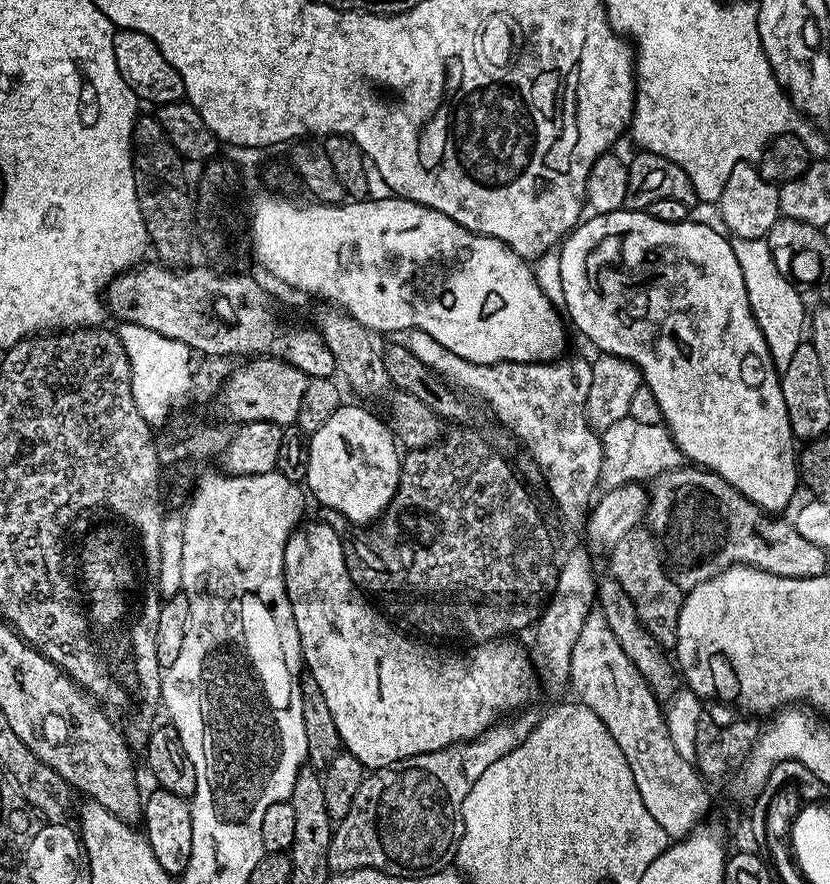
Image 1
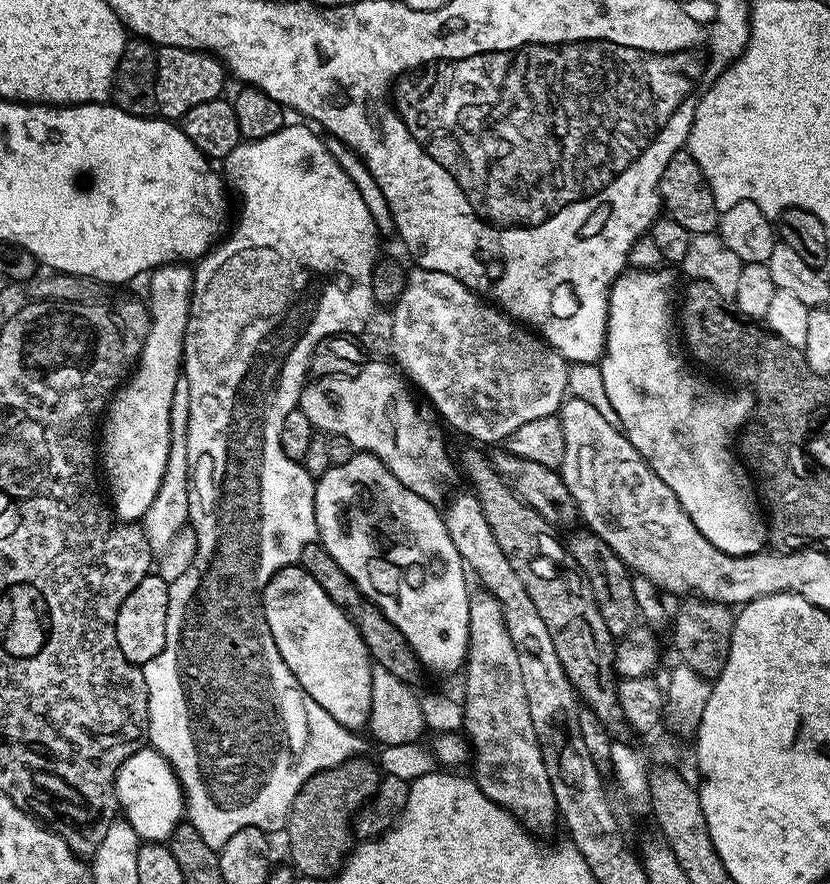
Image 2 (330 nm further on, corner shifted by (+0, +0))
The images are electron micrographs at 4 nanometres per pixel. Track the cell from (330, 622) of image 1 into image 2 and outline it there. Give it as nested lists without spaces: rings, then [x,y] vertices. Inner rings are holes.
[[[299,566],[278,570],[278,574],[266,582],[260,605],[266,626],[270,626],[270,634],[274,637],[274,646],[278,646],[282,662],[290,666],[290,674],[298,678],[302,690],[306,690],[306,694],[310,694],[310,698],[314,698],[314,702],[318,702],[318,706],[322,706],[322,710],[326,710],[326,714],[342,726],[363,729],[371,714],[371,670],[374,661],[352,619],[333,602],[326,590],[322,590],[322,586],[318,586],[318,582],[314,582],[314,578],[310,578],[306,569]]]

